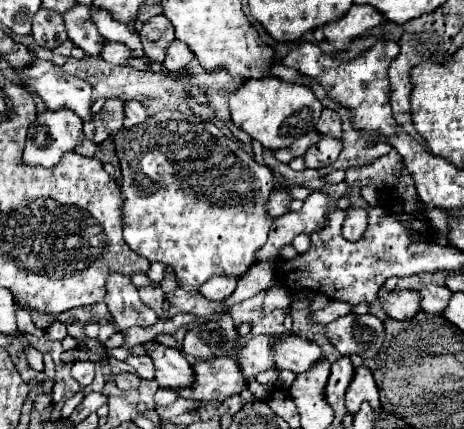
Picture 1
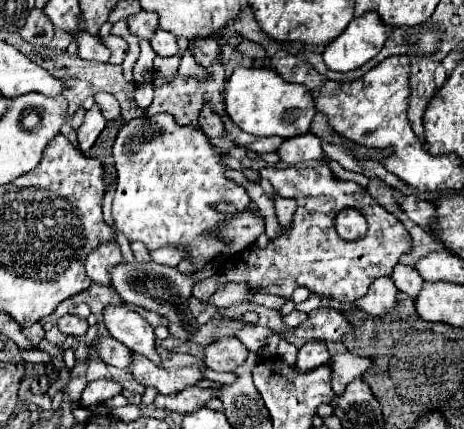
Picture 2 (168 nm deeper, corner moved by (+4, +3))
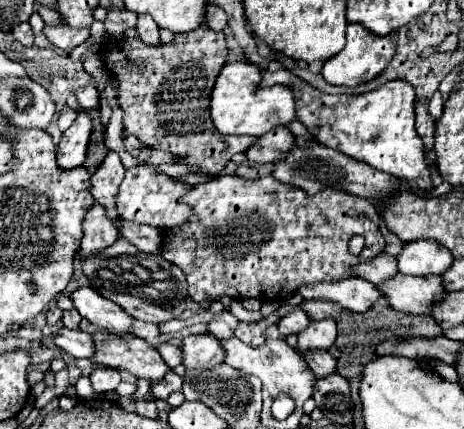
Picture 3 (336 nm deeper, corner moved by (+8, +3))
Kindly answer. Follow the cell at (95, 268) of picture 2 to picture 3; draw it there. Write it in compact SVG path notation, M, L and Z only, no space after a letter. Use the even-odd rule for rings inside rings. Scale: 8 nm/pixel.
M94 203L92 209L88 211L88 217L84 219L84 237L78 251L80 259L98 255L104 247L112 245L116 239L118 239L118 229L104 215L104 207Z

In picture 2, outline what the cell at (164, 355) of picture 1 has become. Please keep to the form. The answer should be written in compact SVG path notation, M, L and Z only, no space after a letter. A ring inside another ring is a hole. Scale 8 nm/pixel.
M110 303L104 307L104 325L108 333L118 339L122 345L128 345L138 355L148 357L154 363L160 363L160 355L156 351L154 329L142 319L136 311L132 311L126 303Z

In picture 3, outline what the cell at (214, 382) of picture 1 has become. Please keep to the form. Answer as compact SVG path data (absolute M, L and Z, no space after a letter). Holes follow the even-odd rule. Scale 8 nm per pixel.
M108 331L94 333L96 337L96 357L94 363L124 369L132 373L136 379L146 381L162 381L168 373L168 365L156 351L156 347L148 345L148 341L140 337L112 337Z

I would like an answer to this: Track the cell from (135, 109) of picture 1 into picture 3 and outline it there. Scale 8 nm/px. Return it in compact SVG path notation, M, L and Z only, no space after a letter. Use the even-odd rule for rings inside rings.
M84 87L84 89L78 89L76 91L76 97L78 97L78 103L82 109L98 109L100 107L100 95L96 91L96 87Z

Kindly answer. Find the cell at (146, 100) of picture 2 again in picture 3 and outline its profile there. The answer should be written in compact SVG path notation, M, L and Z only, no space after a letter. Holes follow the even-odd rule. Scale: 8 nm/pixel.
M110 151L102 161L102 165L98 167L98 171L92 175L92 185L90 185L90 193L94 201L106 209L108 219L116 227L118 227L118 215L116 215L114 197L122 177L124 177L124 165L120 161L120 155L116 151Z

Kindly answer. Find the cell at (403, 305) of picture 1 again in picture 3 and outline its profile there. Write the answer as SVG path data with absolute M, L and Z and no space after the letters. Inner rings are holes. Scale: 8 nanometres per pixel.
M360 277L334 281L332 285L320 285L320 299L334 301L340 307L354 313L364 313L380 297L382 297L380 289Z

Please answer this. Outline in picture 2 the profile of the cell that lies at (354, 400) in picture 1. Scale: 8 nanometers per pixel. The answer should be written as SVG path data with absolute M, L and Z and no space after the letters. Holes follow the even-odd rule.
M346 351L346 353L336 353L330 357L328 361L330 369L332 369L332 391L336 395L340 395L344 391L344 387L362 377L362 373L368 369L370 359L366 357L356 357L354 353Z

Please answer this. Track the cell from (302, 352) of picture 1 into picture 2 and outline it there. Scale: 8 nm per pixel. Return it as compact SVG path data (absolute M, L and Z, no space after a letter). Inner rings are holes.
M244 325L234 333L234 337L238 337L242 341L242 345L252 353L256 353L266 343L268 335L272 335L272 331L266 327L260 327L260 325Z

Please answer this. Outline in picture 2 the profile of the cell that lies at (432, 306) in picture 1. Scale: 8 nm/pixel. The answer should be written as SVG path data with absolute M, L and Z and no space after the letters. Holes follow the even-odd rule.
M398 263L394 267L390 279L394 281L398 291L404 291L410 297L416 297L418 291L422 289L422 283L424 283L424 279L416 273L414 267L408 267L408 265L402 265L402 263Z

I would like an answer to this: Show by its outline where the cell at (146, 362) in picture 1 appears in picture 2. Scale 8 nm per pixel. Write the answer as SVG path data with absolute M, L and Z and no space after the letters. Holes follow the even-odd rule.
M100 337L96 343L96 353L98 357L112 367L128 367L132 363L132 353L126 345L120 345L120 341L116 341L114 337Z

